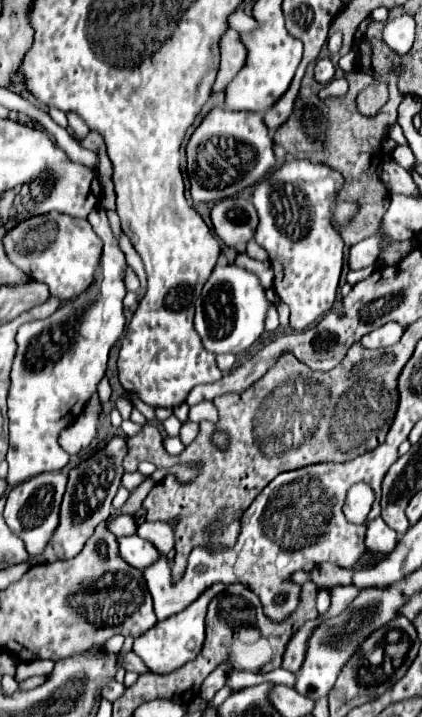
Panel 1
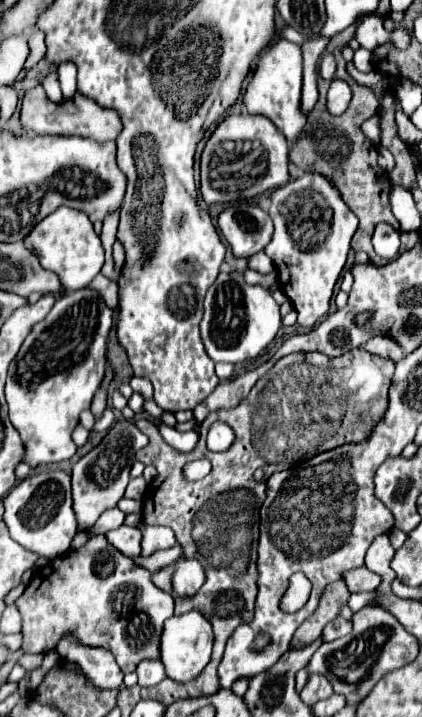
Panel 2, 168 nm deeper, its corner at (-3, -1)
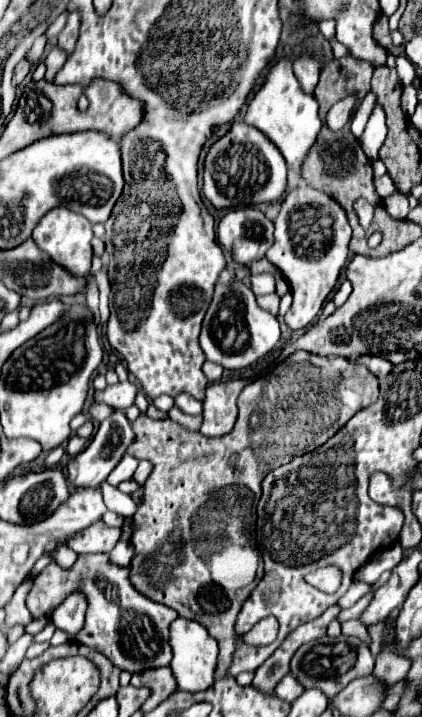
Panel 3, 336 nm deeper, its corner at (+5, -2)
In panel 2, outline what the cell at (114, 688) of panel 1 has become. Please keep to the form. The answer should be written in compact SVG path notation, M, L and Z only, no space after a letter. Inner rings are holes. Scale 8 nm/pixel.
M62 638L58 642L58 654L66 662L76 662L88 674L88 678L100 688L120 688L122 686L122 670L114 662L110 650L102 650L96 646L78 646L74 638Z

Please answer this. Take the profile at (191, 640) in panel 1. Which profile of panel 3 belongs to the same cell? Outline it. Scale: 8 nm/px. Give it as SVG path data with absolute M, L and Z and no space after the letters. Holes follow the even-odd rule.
M178 617L170 623L170 647L172 647L172 661L170 669L178 683L180 691L204 691L214 683L214 667L218 657L218 643L208 635L208 631L194 619Z

